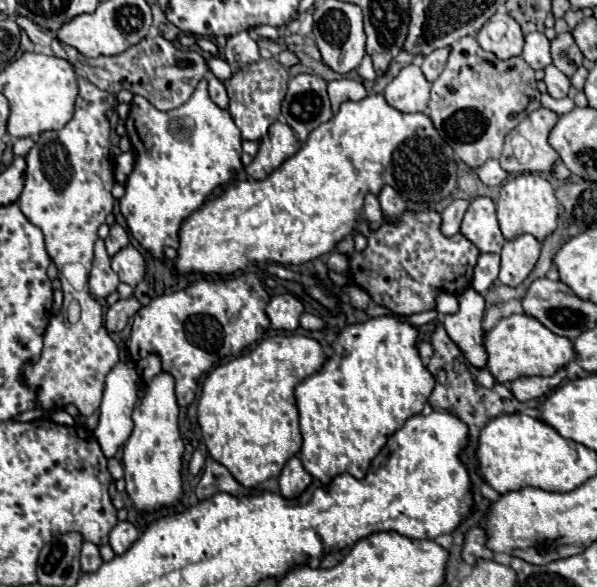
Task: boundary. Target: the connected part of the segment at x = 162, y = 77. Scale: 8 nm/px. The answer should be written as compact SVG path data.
M22 16L16 18L16 24L28 34L28 38L34 44L42 44L52 48L54 56L68 60L76 72L80 76L86 76L94 86L98 86L100 90L106 90L110 94L118 94L120 90L128 90L132 94L140 94L144 96L148 102L152 102L158 110L174 110L178 106L182 106L194 92L196 84L204 78L204 74L208 72L208 64L206 60L192 52L192 50L180 50L174 48L172 44L168 44L168 54L164 54L164 50L158 46L156 40L152 38L142 38L140 44L130 46L126 52L118 54L118 56L98 56L98 58L86 58L84 54L80 54L76 48L60 42L56 38L54 32L36 26L32 20L26 20Z

